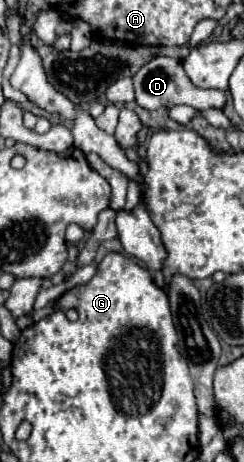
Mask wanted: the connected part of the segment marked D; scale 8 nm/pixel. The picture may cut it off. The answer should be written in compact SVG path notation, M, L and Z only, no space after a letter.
M155 57L147 65L143 65L137 75L133 77L135 85L135 101L143 109L159 109L159 107L173 107L173 105L191 105L197 111L207 111L207 109L223 109L227 105L227 95L225 91L215 91L215 89L201 89L191 83L187 77L183 65L175 57Z

